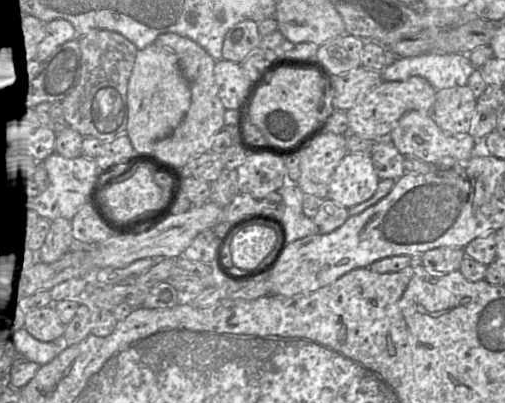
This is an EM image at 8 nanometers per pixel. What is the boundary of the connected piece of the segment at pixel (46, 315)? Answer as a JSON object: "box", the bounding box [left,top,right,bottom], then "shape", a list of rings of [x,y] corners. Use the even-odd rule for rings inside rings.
{"box":[25,306,65,342],"shape":[[[53,306],[28,310],[25,330],[42,342],[54,342],[63,338],[65,325]]]}

